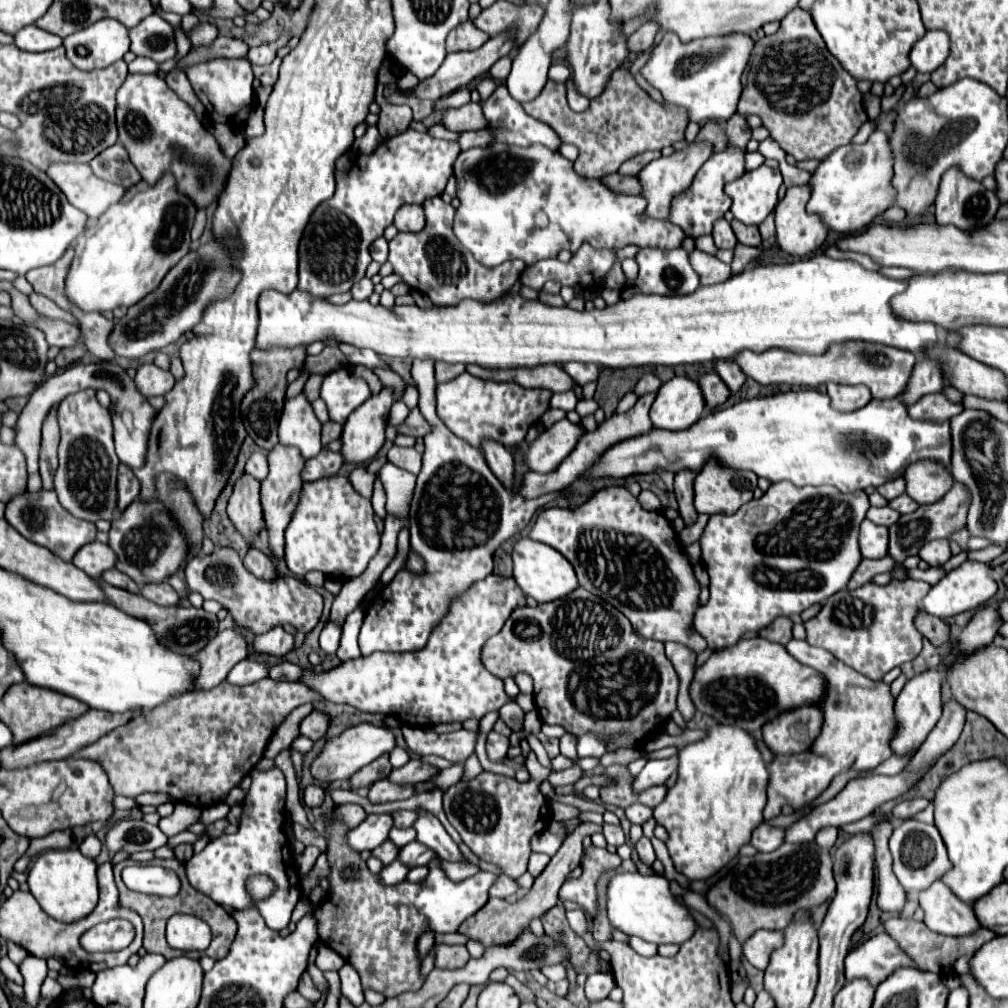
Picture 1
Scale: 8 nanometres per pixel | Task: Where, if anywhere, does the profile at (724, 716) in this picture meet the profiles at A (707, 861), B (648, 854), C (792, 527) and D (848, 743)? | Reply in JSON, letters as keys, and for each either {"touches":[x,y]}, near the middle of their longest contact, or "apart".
{"A":{"touches":[736,725]},"B":"apart","C":{"touches":[735,642]},"D":{"touches":[813,669]}}

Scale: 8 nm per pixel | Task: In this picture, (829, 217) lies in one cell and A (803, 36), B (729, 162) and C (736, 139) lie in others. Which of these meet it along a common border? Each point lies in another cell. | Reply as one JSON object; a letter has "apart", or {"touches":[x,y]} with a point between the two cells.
{"A":{"touches":[835,149]},"B":"apart","C":"apart"}

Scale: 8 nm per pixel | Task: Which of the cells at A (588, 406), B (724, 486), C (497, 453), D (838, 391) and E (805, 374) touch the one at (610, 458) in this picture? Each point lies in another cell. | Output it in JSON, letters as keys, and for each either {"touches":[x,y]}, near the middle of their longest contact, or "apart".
{"A":"apart","B":{"touches":[728,466]},"C":"apart","D":{"touches":[840,409]},"E":{"touches":[886,397]}}

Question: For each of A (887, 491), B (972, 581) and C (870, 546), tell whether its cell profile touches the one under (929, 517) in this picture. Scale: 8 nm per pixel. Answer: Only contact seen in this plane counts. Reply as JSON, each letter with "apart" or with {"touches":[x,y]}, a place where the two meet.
{"A":"apart","B":"apart","C":{"touches":[888,540]}}

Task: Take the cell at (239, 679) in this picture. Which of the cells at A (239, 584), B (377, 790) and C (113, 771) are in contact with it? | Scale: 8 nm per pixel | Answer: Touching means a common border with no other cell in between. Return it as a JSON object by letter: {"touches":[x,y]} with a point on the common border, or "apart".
{"A":"apart","B":"apart","C":{"touches":[247,684]}}

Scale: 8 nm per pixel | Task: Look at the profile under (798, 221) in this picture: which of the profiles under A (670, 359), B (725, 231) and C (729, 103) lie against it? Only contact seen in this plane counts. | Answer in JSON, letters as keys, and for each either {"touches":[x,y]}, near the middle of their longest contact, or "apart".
{"A":{"touches":[811,254]},"B":"apart","C":"apart"}

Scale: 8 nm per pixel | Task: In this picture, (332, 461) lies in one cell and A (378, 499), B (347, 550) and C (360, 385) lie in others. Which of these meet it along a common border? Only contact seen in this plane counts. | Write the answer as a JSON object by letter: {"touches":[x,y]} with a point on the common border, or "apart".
{"A":"apart","B":{"touches":[320,477]},"C":"apart"}

